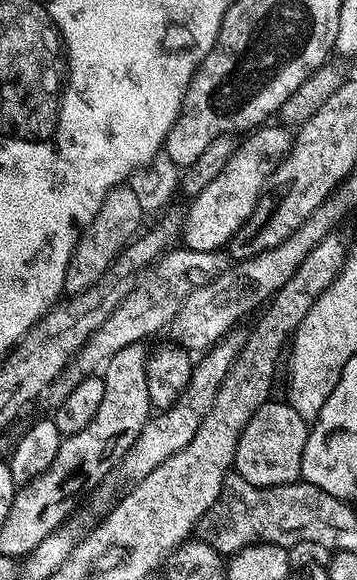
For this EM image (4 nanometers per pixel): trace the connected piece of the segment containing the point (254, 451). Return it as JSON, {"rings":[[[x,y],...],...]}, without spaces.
{"rings":[[[268,399],[258,411],[245,423],[245,427],[239,436],[239,442],[236,445],[236,455],[233,464],[234,472],[241,475],[241,479],[249,479],[257,487],[273,487],[274,485],[294,485],[303,475],[303,452],[307,442],[309,432],[309,422],[293,407],[287,404],[286,400]]]}

